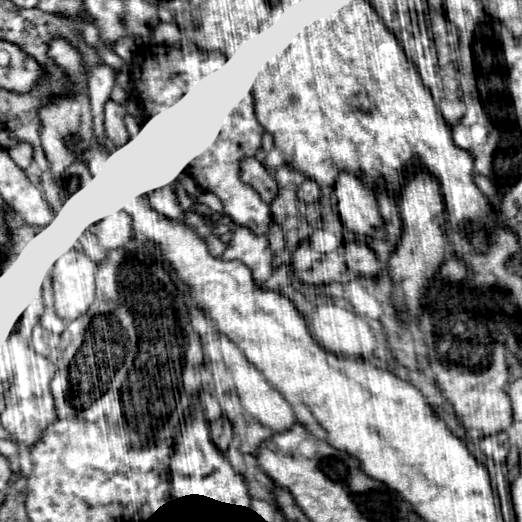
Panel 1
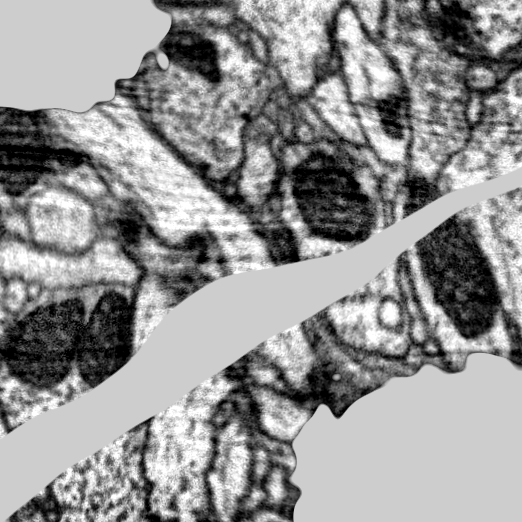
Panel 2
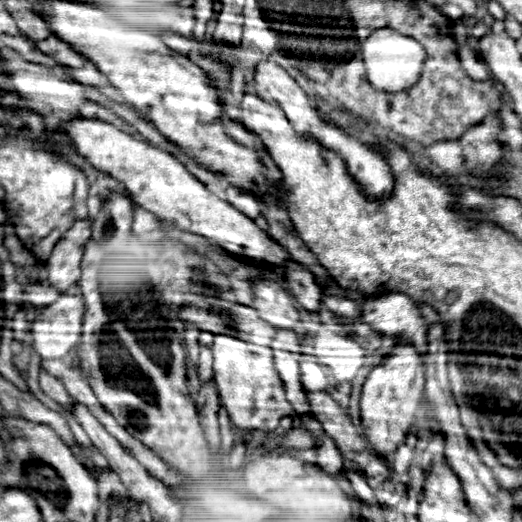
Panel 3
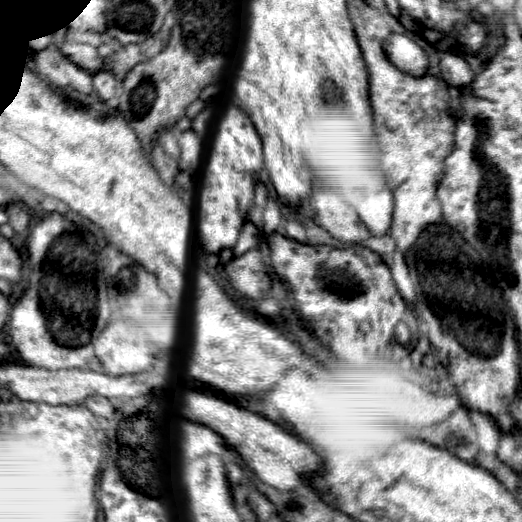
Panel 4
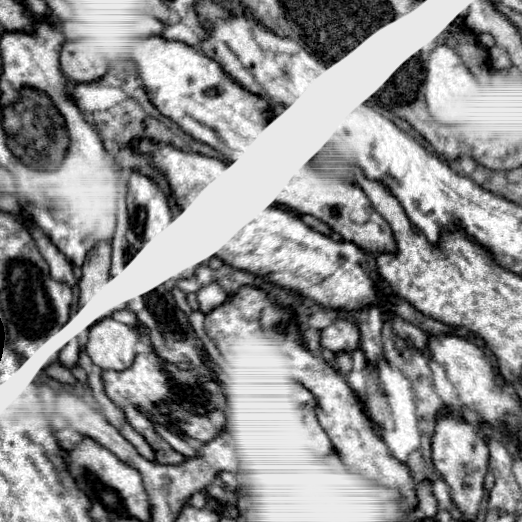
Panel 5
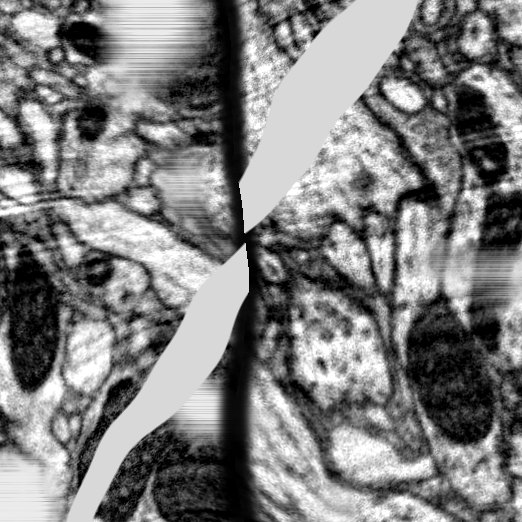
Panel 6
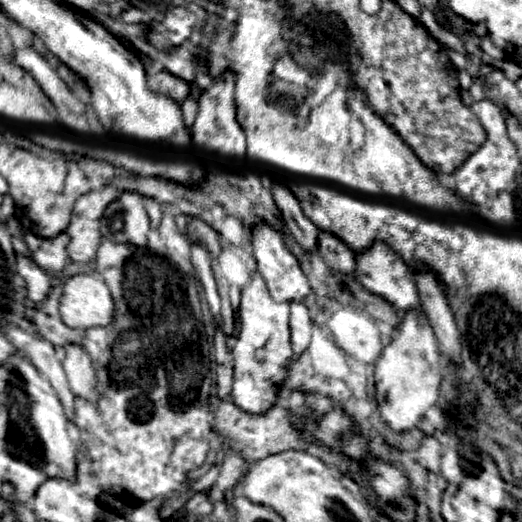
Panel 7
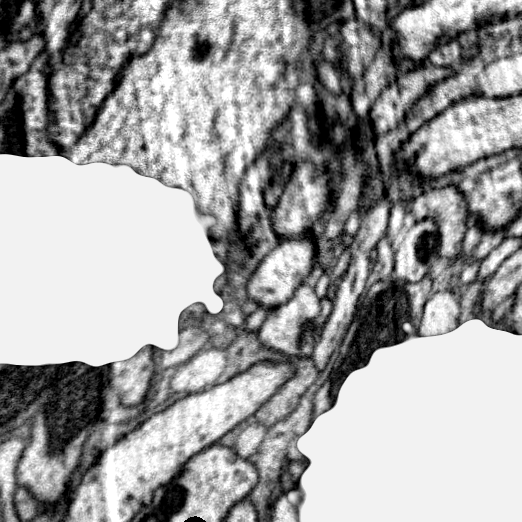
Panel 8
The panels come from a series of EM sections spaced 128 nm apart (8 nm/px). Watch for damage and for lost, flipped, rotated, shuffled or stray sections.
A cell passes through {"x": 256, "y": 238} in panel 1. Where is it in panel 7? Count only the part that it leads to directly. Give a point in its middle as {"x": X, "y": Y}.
{"x": 263, "y": 352}

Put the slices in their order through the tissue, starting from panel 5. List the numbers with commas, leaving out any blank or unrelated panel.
5, 3, 7, 8, 1, 6, 4, 2

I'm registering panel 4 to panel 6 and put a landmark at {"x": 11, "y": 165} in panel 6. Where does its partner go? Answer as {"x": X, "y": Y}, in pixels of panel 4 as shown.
{"x": 68, "y": 165}

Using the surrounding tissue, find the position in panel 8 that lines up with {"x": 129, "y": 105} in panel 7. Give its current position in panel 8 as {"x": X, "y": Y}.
{"x": 396, "y": 53}

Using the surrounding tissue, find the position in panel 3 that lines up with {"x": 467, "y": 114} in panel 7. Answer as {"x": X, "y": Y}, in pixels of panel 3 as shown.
{"x": 466, "y": 77}

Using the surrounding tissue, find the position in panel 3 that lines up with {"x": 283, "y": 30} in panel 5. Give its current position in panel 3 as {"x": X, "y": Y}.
{"x": 260, "y": 37}

